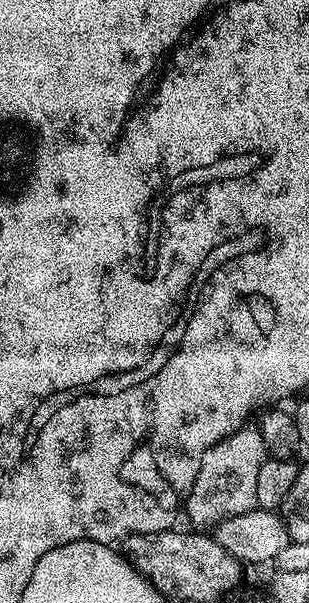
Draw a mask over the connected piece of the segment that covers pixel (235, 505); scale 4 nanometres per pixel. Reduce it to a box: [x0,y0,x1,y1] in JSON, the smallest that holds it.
[184,427,268,526]

